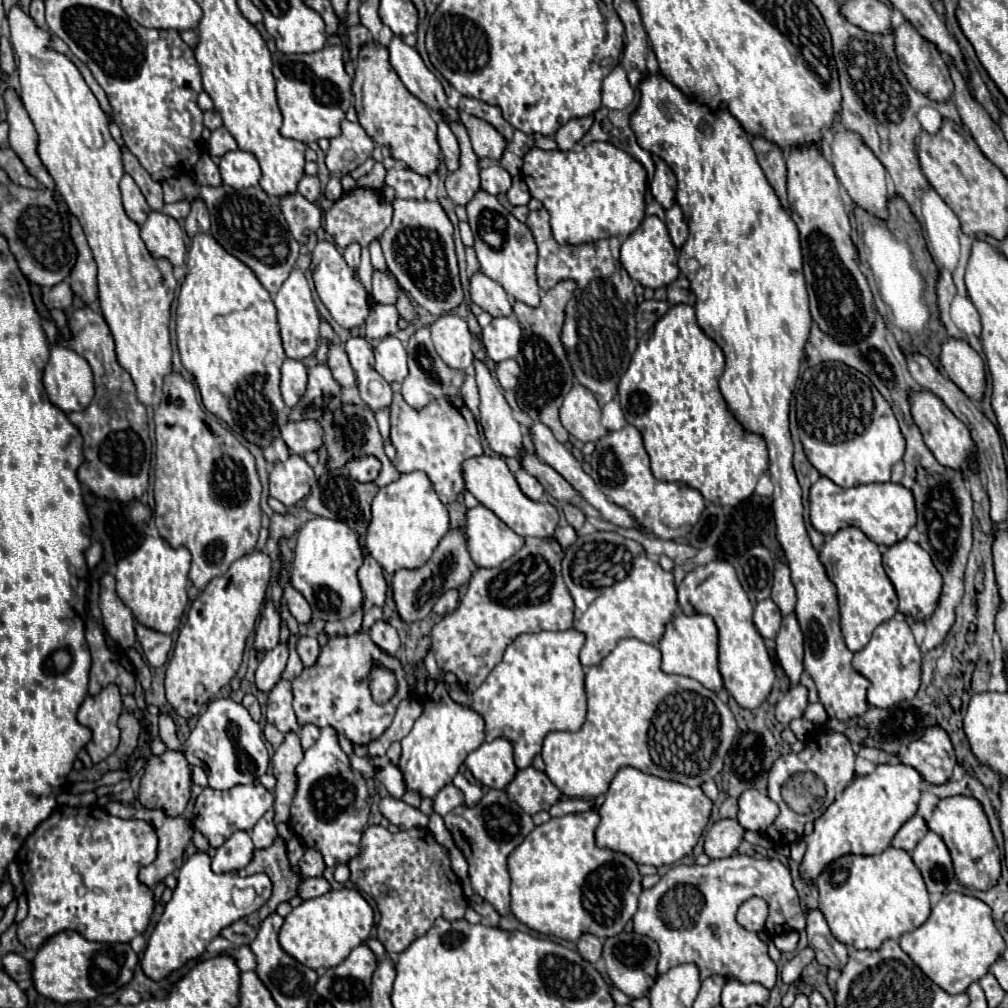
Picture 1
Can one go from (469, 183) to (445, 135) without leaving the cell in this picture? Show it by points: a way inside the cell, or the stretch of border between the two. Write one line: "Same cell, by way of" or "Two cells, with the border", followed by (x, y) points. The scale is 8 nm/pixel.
Two cells, with the border (448, 123), (453, 134), (457, 137), (460, 146), (460, 168), (449, 173)

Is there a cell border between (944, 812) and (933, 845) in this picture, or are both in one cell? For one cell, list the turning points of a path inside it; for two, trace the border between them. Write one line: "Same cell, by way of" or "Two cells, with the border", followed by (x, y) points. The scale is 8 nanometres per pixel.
Two cells, with the border (930, 831), (941, 836), (943, 842), (947, 845), (953, 861), (956, 878)

